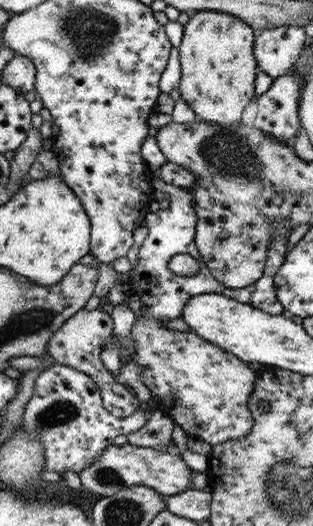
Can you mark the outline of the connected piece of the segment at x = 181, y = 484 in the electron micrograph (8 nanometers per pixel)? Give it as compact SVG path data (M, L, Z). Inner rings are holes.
M128 443L123 446L112 444L97 461L99 462L82 470L79 477L81 485L86 491L102 497L112 497L117 491L136 485L155 488L164 497L192 489L190 488L192 469L184 462L178 452L138 447Z

